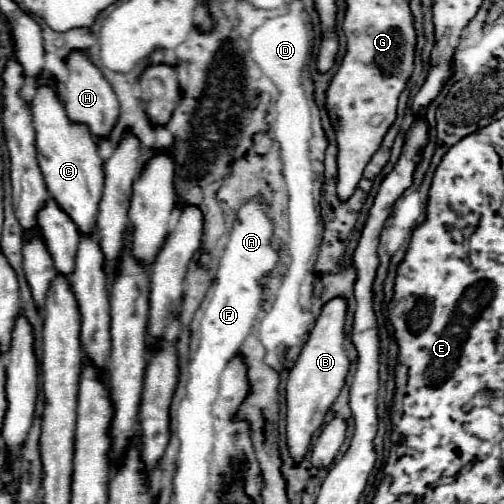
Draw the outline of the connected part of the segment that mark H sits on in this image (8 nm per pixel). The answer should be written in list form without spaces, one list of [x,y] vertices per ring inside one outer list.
[[[76,48],[70,50],[70,54],[66,56],[66,68],[68,68],[68,82],[64,86],[62,102],[64,102],[68,118],[72,122],[88,124],[94,136],[106,138],[118,118],[118,100],[116,100],[112,86],[106,82],[100,68],[94,66],[92,58],[84,50],[76,50]]]

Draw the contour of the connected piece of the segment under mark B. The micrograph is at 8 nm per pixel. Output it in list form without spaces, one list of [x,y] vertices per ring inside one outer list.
[[[338,296],[328,300],[322,306],[322,312],[308,334],[308,342],[304,344],[300,358],[296,360],[294,368],[288,374],[286,384],[286,438],[290,446],[290,454],[300,462],[310,446],[312,434],[324,424],[324,416],[330,410],[330,406],[336,402],[348,368],[350,360],[344,350],[344,322],[346,322],[346,298]]]

